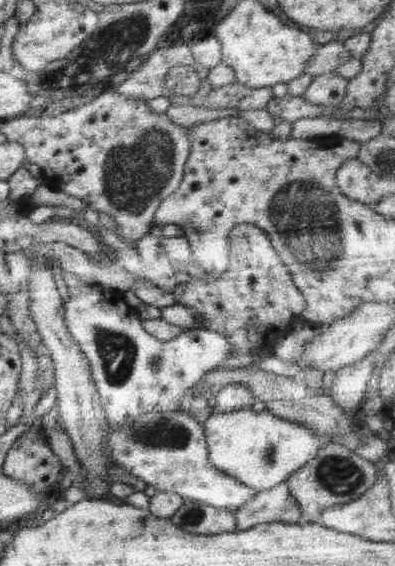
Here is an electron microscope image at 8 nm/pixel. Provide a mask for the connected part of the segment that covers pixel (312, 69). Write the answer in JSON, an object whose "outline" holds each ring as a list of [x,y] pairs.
{"outline":[[[333,40],[318,47],[318,52],[312,56],[312,60],[306,64],[304,74],[318,77],[322,74],[333,72],[344,62],[353,59],[350,51],[346,50],[344,44],[340,40]]]}

